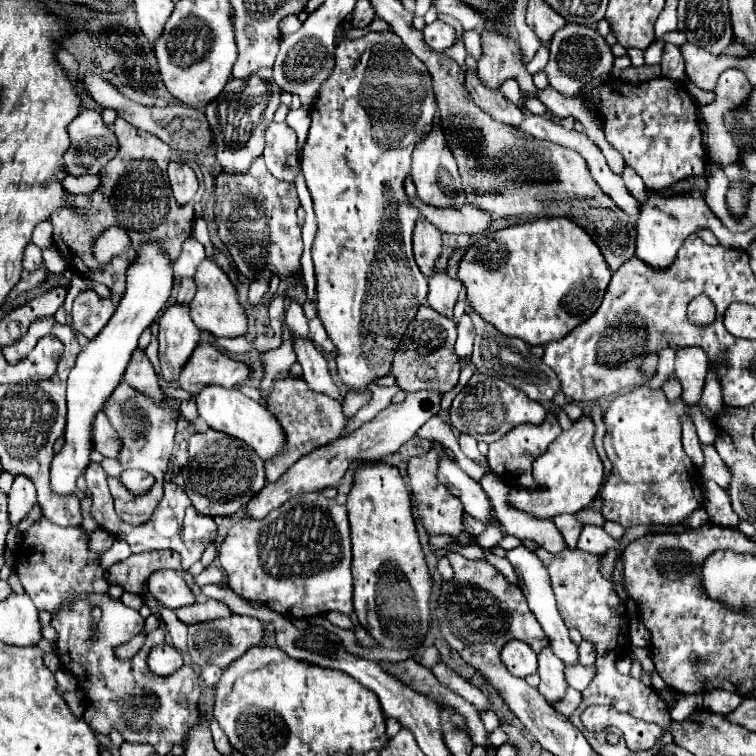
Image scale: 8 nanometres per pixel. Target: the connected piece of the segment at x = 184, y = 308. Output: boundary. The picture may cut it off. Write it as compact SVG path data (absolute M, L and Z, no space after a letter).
M174 302L158 320L160 326L160 364L166 380L176 382L180 368L190 358L200 340L200 328L188 314L188 304Z

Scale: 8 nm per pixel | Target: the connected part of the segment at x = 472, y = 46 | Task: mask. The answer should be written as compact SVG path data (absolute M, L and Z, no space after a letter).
M475 28L474 30L466 30L463 32L463 40L467 53L472 55L476 60L480 58L481 54L481 43L480 34L481 28Z

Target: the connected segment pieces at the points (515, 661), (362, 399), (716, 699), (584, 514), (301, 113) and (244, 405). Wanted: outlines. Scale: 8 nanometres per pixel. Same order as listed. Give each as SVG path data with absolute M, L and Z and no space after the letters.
M510 640L502 648L502 662L514 676L520 676L520 678L526 678L528 674L536 674L538 670L536 652L526 642L520 642L520 640Z
M350 390L345 395L345 400L343 403L343 413L347 418L351 418L356 414L356 412L365 404L370 401L372 397L372 392L360 392L355 390Z
M708 690L708 694L704 694L704 706L710 712L718 712L722 716L736 710L740 702L742 702L740 694L728 694L726 690Z
M588 506L588 508L580 510L580 512L576 512L576 518L578 518L578 522L583 525L592 524L596 526L602 526L602 524L604 524L604 518L602 518L602 514L600 514L598 510L594 510L592 506Z
M298 108L298 110L290 110L288 116L286 116L286 122L294 128L294 132L298 134L298 142L300 142L300 148L304 148L304 142L308 138L308 128L310 128L310 112L304 110L304 108Z
M206 386L204 390L200 390L200 394L196 394L194 400L198 406L200 418L206 420L206 424L210 428L244 440L246 444L250 444L260 454L260 458L264 458L264 460L274 458L282 450L284 432L282 432L280 424L276 422L276 418L272 418L272 414L266 410L264 404L250 400L238 388L224 390L224 386Z

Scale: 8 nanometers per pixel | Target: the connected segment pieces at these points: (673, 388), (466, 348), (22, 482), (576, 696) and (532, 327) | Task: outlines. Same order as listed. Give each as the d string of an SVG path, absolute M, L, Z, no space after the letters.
M672 374L672 376L664 382L662 390L664 390L664 394L666 394L666 396L668 396L668 400L670 400L670 398L676 398L676 396L680 396L680 394L682 394L682 384L680 384L680 380Z
M464 314L458 322L458 340L456 340L456 354L460 358L468 358L472 354L472 344L474 344L474 326L472 320Z
M16 476L12 490L8 494L8 510L10 510L10 522L12 528L18 528L20 520L32 510L36 502L36 488L28 476Z
M568 688L568 690L566 690L566 694L564 694L564 698L562 698L560 702L556 702L556 706L554 706L554 708L556 708L560 714L570 716L570 714L580 706L580 700L582 700L580 692L578 692L578 690L574 690L574 688Z
M538 218L486 234L466 250L458 266L458 278L468 290L470 306L502 334L522 338L532 346L560 340L590 318L602 302L610 276L612 272L590 234L566 218Z

